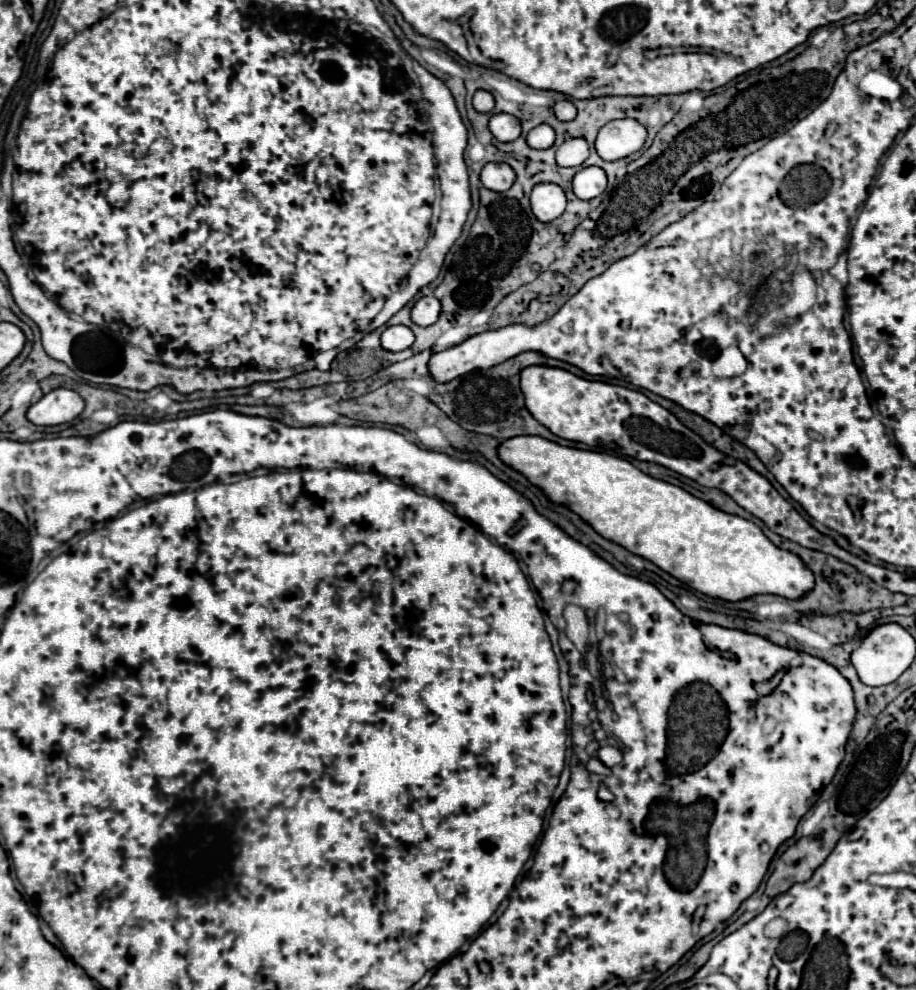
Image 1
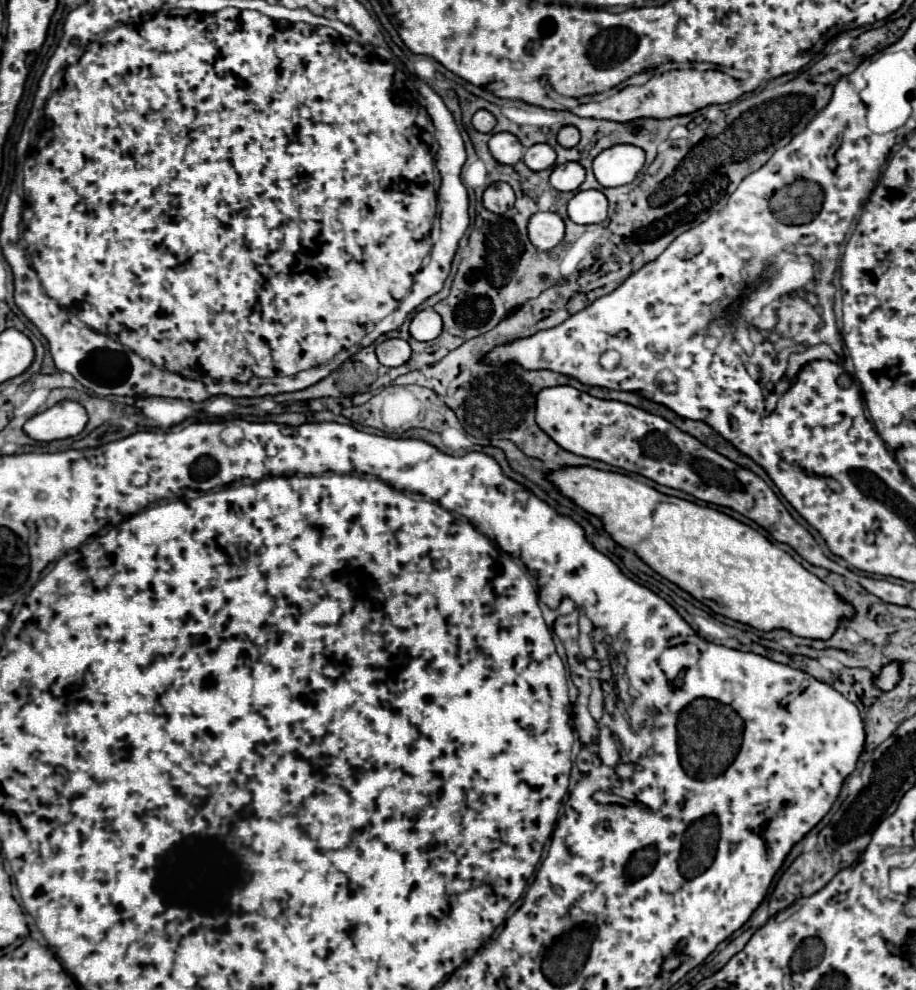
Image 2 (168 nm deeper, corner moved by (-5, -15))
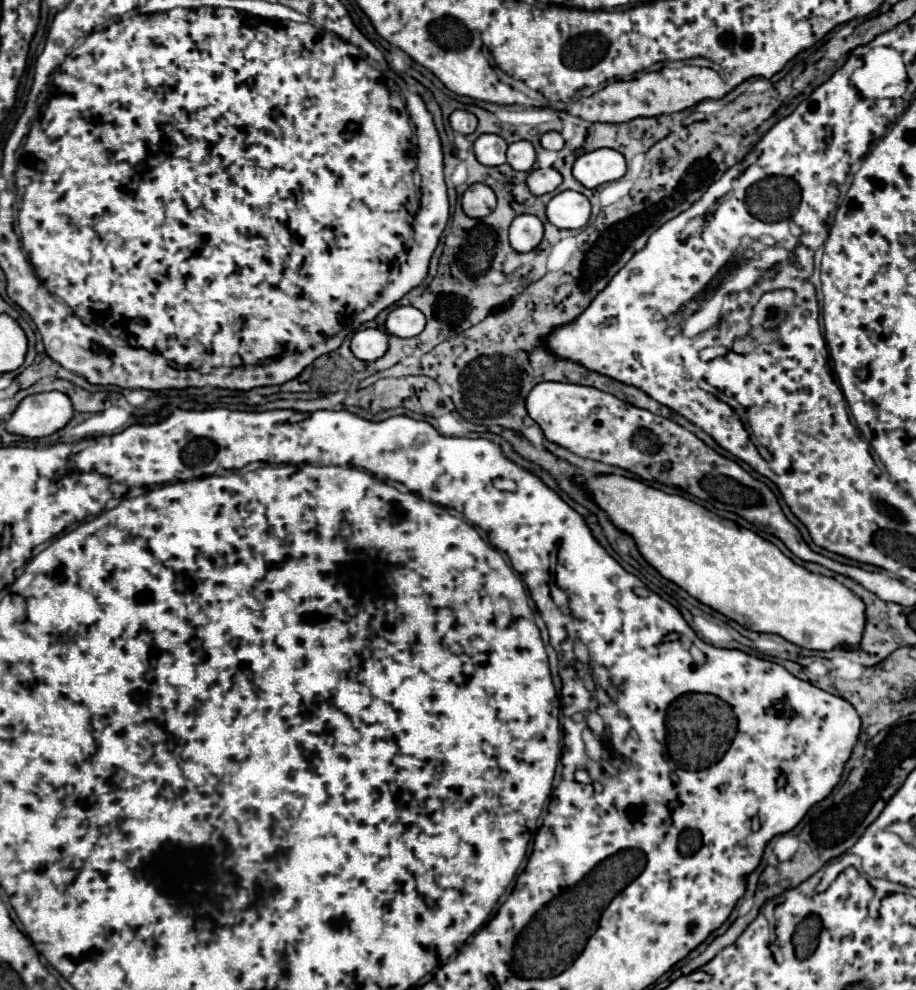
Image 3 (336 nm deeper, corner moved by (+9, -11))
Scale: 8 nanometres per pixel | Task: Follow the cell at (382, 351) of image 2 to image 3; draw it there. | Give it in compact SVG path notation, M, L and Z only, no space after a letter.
M362 329L352 337L352 353L362 361L376 361L388 351L388 335L380 329Z

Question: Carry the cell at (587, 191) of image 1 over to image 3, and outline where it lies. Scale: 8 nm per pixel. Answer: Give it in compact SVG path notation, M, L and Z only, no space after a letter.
M562 191L548 203L546 215L560 229L582 229L590 219L590 201L578 191Z

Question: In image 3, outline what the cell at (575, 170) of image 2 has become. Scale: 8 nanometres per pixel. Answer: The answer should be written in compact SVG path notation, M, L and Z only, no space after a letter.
M548 167L548 169L534 169L526 181L528 189L534 193L534 195L544 195L544 193L552 193L558 185L562 183L562 175L554 169L554 167Z

